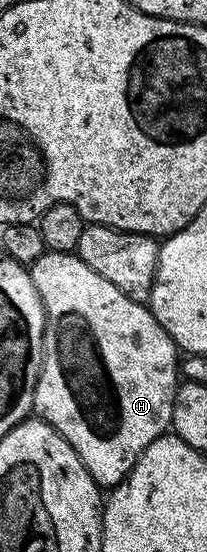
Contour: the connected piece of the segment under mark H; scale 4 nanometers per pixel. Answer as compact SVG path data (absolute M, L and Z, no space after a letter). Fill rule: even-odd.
M46 251L40 259L33 262L29 274L35 283L35 291L39 291L45 308L45 358L41 364L41 374L33 396L33 413L51 427L55 427L55 431L59 431L59 435L63 435L63 439L67 439L67 443L71 443L71 447L75 447L75 455L79 455L79 459L87 467L87 471L93 476L97 485L102 487L118 485L120 481L129 476L129 472L135 467L141 452L155 439L166 436L167 430L173 424L171 411L175 391L179 384L178 347L171 339L171 335L167 335L167 331L163 331L163 327L149 310L148 304L123 295L123 291L119 291L119 287L107 283L107 279L103 279L103 275L91 271L91 267L87 267L87 263L83 263L83 259L79 259L76 252L50 253Z

